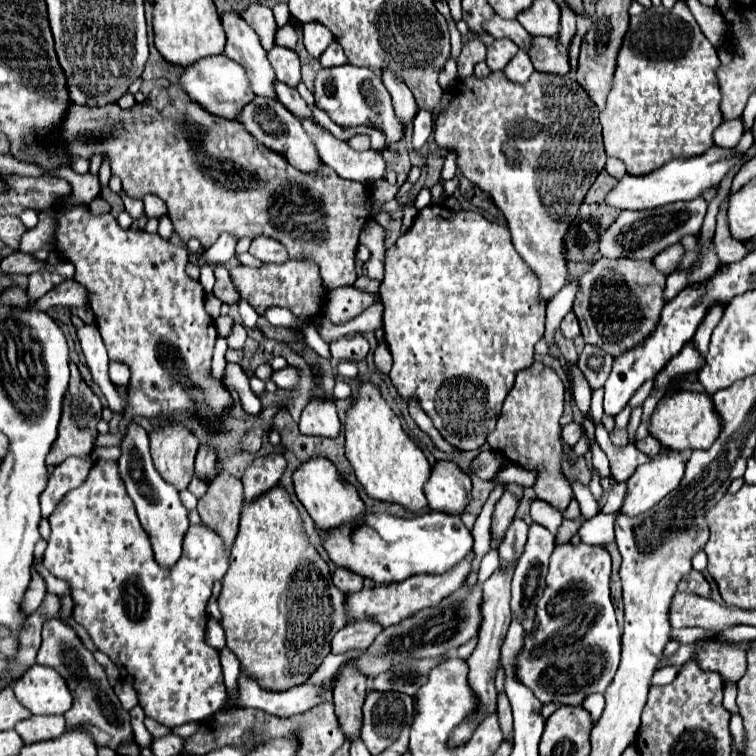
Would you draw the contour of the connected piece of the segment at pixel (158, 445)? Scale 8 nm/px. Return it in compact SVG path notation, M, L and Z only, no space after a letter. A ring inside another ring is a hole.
M184 424L158 426L148 436L156 470L168 484L186 490L194 474L194 456L200 444L198 438Z

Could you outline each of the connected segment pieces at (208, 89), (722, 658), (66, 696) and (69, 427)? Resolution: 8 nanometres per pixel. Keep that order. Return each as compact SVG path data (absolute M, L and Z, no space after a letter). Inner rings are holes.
M224 54L202 58L202 60L194 62L190 68L184 68L180 86L204 110L208 110L214 116L224 116L230 120L238 120L238 114L242 112L242 108L246 104L250 104L250 100L254 100L254 92L250 88L244 68Z
M716 634L698 640L696 650L692 654L692 660L700 664L702 670L718 672L722 676L724 686L738 684L738 680L746 672L746 648L748 644L720 644L716 642Z
M34 664L14 684L14 694L32 714L64 714L72 706L70 690L54 668Z
M70 362L70 374L72 376L70 376L70 384L68 384L64 404L62 404L62 420L60 420L60 426L58 426L58 438L54 440L54 444L52 444L52 448L46 456L46 462L54 464L54 466L64 462L68 456L88 456L92 452L94 440L98 436L96 424L100 422L100 416L102 416L100 398L84 382L84 378L80 376L74 362Z

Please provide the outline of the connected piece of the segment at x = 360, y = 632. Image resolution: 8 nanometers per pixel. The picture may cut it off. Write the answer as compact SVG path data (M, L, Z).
M350 620L346 628L342 628L334 638L332 638L332 652L342 654L352 648L368 648L378 632L382 632L384 626L374 624L374 620Z

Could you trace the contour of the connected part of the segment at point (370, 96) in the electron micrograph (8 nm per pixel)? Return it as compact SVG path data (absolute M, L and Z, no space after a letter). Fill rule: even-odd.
M344 64L336 68L320 68L314 80L314 100L320 110L324 110L332 122L342 128L356 128L356 126L372 126L386 134L386 148L394 148L396 142L404 136L402 120L394 116L394 106L388 90L384 88L380 76L370 72L370 68L358 68L354 64Z

